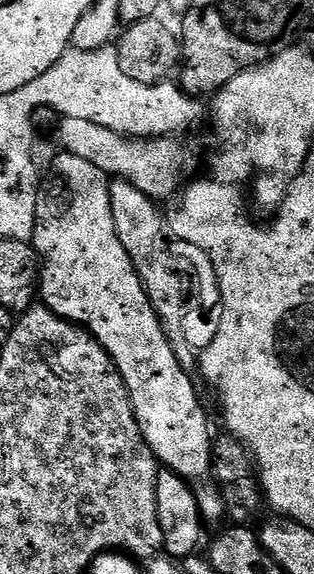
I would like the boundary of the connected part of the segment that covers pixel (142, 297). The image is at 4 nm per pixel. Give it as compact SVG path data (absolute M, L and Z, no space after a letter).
M59 153L59 158L54 162L54 175L50 179L43 181L38 187L38 199L36 200L36 212L34 213L34 236L32 245L38 252L40 259L40 298L45 306L56 316L65 318L68 322L73 322L75 326L80 326L84 330L88 330L97 342L104 347L110 354L110 358L116 364L116 368L120 372L120 376L124 380L124 384L130 393L130 403L134 409L136 420L140 424L140 432L144 436L144 440L152 448L155 458L167 470L175 470L181 478L187 480L195 480L194 478L210 478L212 471L210 469L210 448L212 445L212 433L210 434L210 422L206 419L206 410L202 407L202 402L198 399L198 394L194 391L194 382L189 378L187 367L180 364L180 360L176 360L176 356L172 352L170 342L164 336L164 328L160 324L160 320L156 316L156 312L152 308L152 304L148 300L145 288L142 287L140 276L136 272L136 268L132 264L132 260L128 256L128 252L124 248L124 244L120 244L120 236L116 236L116 220L112 220L112 202L110 200L110 182L107 175L102 173L100 168L96 168L96 164L88 164L88 160L84 160L75 154Z

